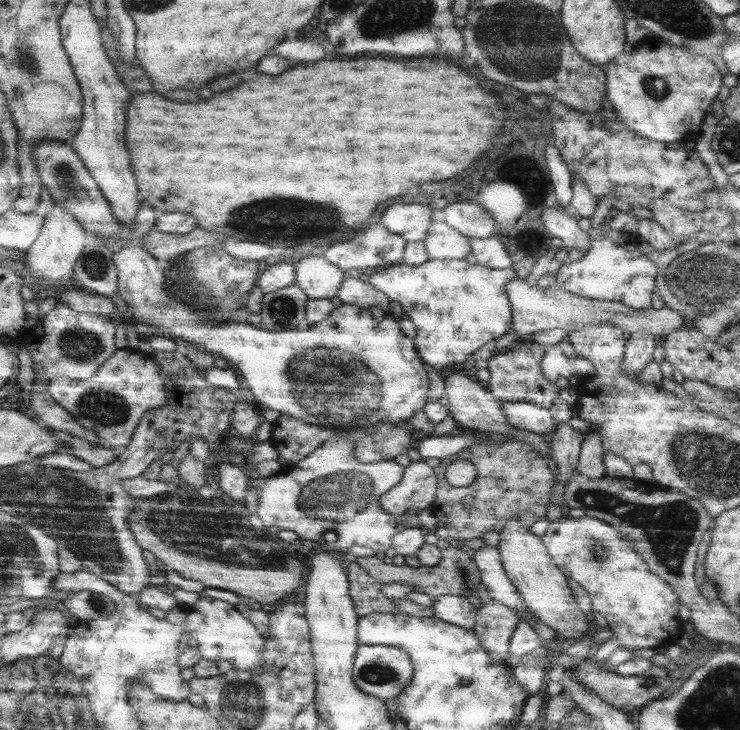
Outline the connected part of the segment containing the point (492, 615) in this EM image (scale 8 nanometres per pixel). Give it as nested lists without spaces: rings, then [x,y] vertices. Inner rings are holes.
[[[494,600],[482,604],[482,608],[478,609],[474,633],[486,654],[490,655],[492,664],[506,665],[509,642],[519,621],[516,611]]]

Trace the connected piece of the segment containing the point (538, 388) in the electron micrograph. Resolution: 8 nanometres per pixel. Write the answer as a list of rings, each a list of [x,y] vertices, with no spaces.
[[[523,341],[513,348],[492,355],[487,360],[490,379],[485,384],[486,389],[501,403],[529,402],[537,403],[538,406],[549,409],[554,400],[559,397],[560,388],[543,375],[540,363],[544,358],[544,353],[545,346],[531,341]]]

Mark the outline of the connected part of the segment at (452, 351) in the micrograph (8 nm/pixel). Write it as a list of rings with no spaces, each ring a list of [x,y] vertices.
[[[430,259],[420,266],[412,266],[402,262],[392,265],[374,273],[370,282],[380,292],[387,294],[394,302],[400,302],[403,310],[417,327],[417,342],[419,351],[426,363],[437,371],[444,372],[444,368],[462,364],[472,354],[490,340],[497,340],[507,334],[513,328],[513,311],[511,300],[507,295],[507,284],[517,278],[517,272],[508,267],[494,269],[477,264],[473,259],[436,260]]]

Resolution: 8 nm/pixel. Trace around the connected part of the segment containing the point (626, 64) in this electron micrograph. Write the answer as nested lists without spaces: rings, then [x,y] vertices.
[[[645,40],[631,52],[626,53],[625,51],[622,51],[618,57],[614,58],[614,61],[610,61],[610,63],[604,67],[604,70],[607,90],[606,99],[614,107],[614,113],[617,115],[616,121],[620,121],[622,124],[625,124],[630,130],[636,131],[639,135],[644,136],[644,138],[649,138],[650,140],[656,142],[685,143],[688,140],[694,139],[700,130],[700,124],[702,124],[705,117],[711,111],[710,106],[713,99],[718,97],[719,90],[723,87],[723,76],[708,57],[699,55],[694,56],[694,54],[690,54],[690,52],[688,52],[685,48],[668,45],[664,42],[660,42],[660,44],[652,46],[652,42]]]

